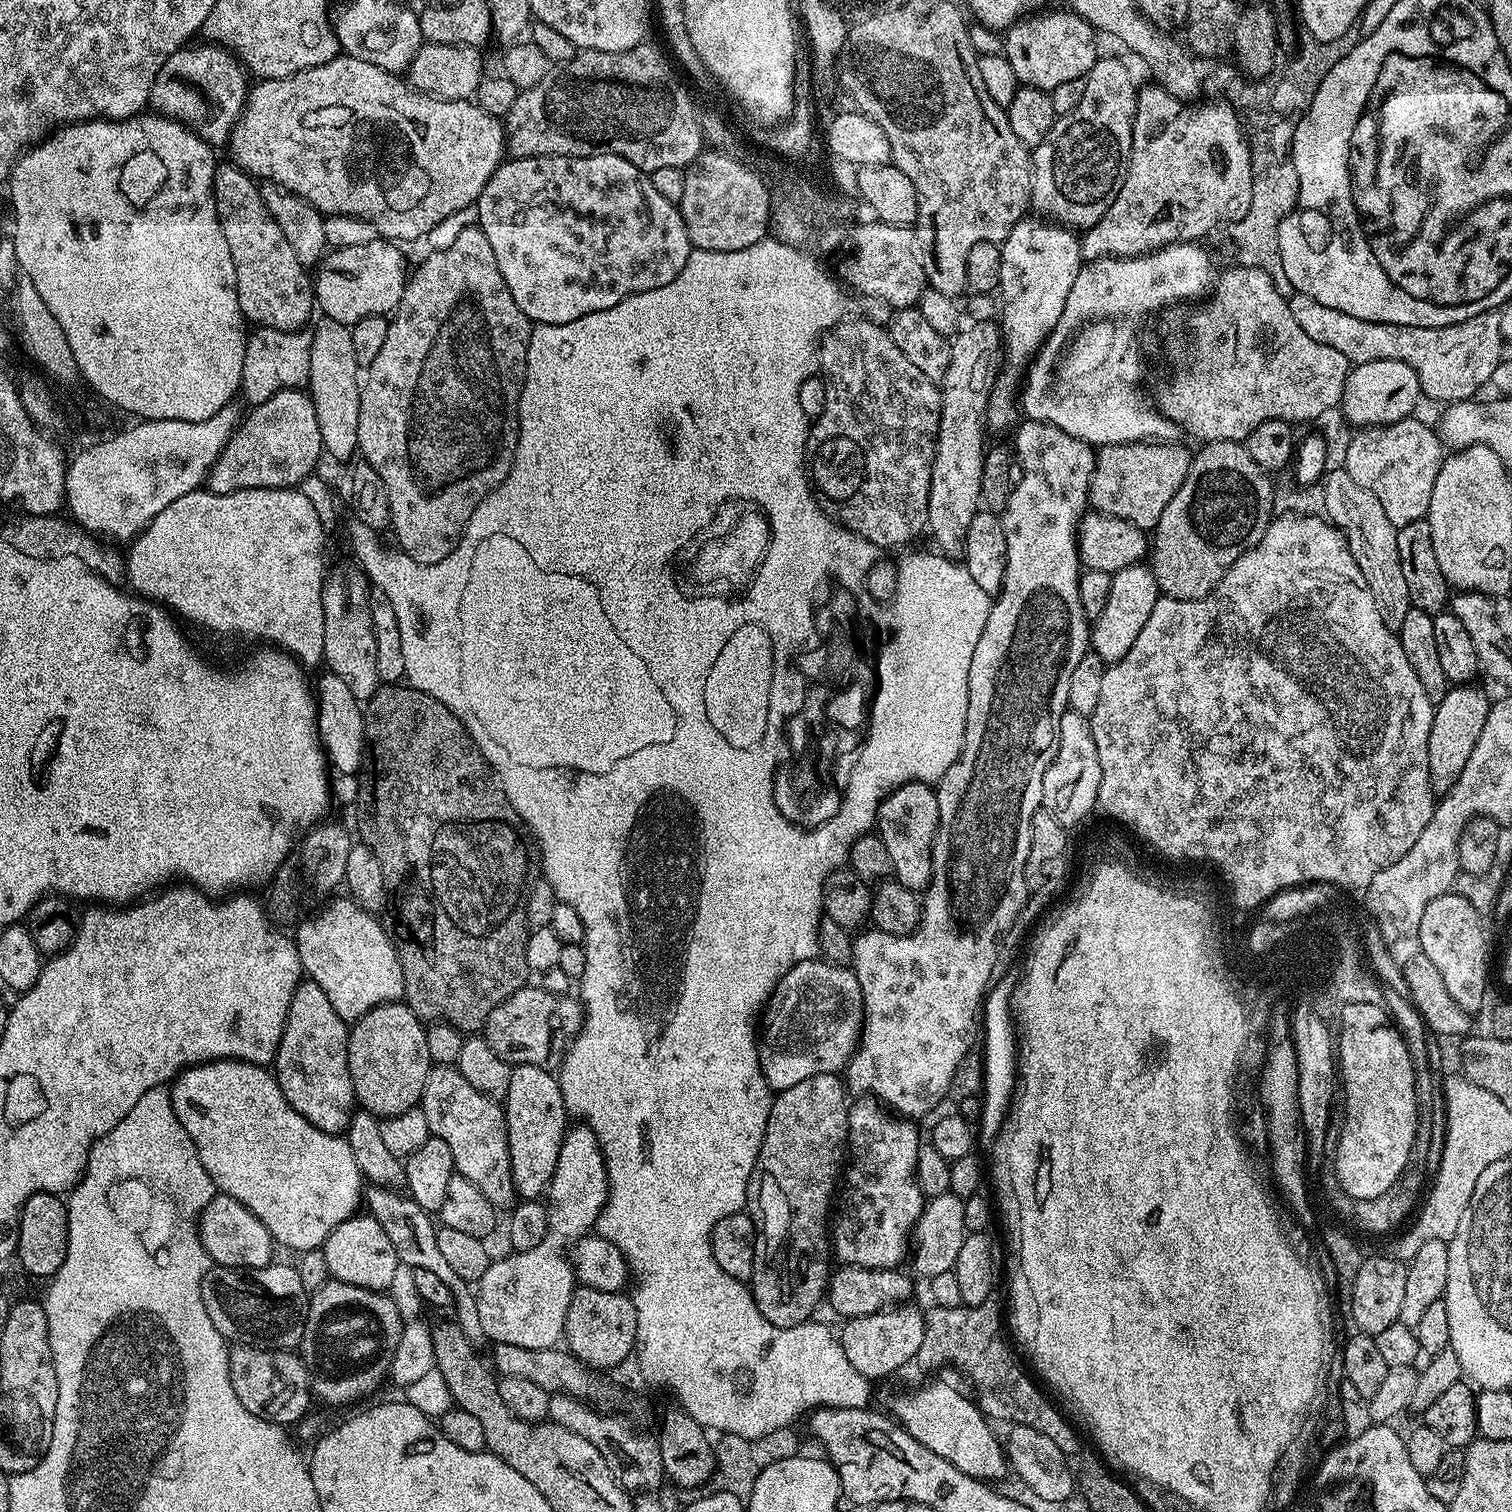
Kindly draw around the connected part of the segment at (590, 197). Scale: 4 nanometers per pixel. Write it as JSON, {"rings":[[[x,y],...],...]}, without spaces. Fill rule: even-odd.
{"rings":[[[598,154],[597,156],[527,156],[521,160],[508,158],[486,182],[482,194],[474,205],[478,227],[486,234],[490,247],[494,250],[494,258],[498,261],[498,270],[502,270],[502,278],[506,278],[506,286],[510,294],[514,294],[514,302],[518,302],[518,310],[526,314],[536,324],[565,324],[574,322],[586,314],[594,314],[598,310],[606,310],[610,306],[618,306],[618,302],[627,296],[633,296],[646,290],[654,290],[658,286],[666,286],[666,282],[674,282],[686,266],[686,258],[694,251],[686,222],[682,218],[679,207],[672,204],[656,189],[651,175],[641,172],[626,158],[618,158],[614,154]]]}

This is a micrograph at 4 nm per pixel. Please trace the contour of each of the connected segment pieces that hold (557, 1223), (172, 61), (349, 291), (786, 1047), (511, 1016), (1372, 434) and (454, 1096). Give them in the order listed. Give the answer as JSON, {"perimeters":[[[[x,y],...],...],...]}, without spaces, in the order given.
{"perimeters":[[[[572,1126],[567,1129],[564,1143],[560,1145],[560,1153],[558,1154],[558,1162],[552,1175],[552,1181],[549,1182],[546,1189],[546,1207],[548,1210],[548,1233],[546,1234],[546,1238],[542,1238],[542,1242],[538,1246],[534,1246],[534,1250],[508,1254],[505,1260],[500,1260],[497,1264],[496,1261],[489,1263],[486,1274],[482,1274],[482,1278],[478,1282],[478,1287],[475,1289],[478,1318],[482,1318],[482,1330],[485,1337],[496,1344],[509,1344],[510,1346],[526,1348],[550,1348],[561,1343],[564,1335],[564,1323],[566,1322],[566,1310],[570,1310],[570,1302],[574,1295],[574,1269],[566,1252],[564,1256],[564,1247],[568,1243],[569,1247],[573,1242],[579,1240],[581,1236],[589,1235],[595,1229],[596,1220],[600,1217],[601,1212],[604,1211],[604,1203],[608,1200],[608,1171],[604,1165],[604,1153],[600,1147],[600,1141],[597,1140],[596,1135],[587,1126],[579,1127],[574,1128]]],[[[215,42],[203,43],[197,48],[181,48],[164,63],[148,95],[148,104],[153,113],[178,121],[191,132],[197,132],[207,144],[227,145],[232,127],[244,115],[250,76],[229,49]]],[[[387,238],[366,242],[366,246],[333,248],[314,272],[314,304],[325,317],[349,326],[367,316],[395,313],[404,293],[406,271],[401,245]]],[[[820,958],[798,962],[776,983],[776,988],[762,1012],[758,1047],[764,1081],[769,1088],[782,1093],[790,1086],[798,1086],[798,1082],[806,1082],[806,1078],[814,1078],[814,1074],[839,1073],[856,1051],[863,1022],[862,990],[851,967],[833,966]]],[[[542,986],[519,988],[506,1002],[499,1004],[490,1014],[482,1035],[488,1045],[506,1063],[547,1065],[548,1055],[559,1040],[568,1042],[580,1031],[582,1005],[571,995],[550,994]]],[[[1416,419],[1373,424],[1353,431],[1342,465],[1362,490],[1370,490],[1370,494],[1382,502],[1386,518],[1390,518],[1397,529],[1406,526],[1406,522],[1418,522],[1427,517],[1430,494],[1434,494],[1438,470],[1446,459],[1446,448],[1437,429]]],[[[436,1066],[428,1073],[424,1093],[419,1102],[424,1109],[426,1122],[430,1122],[432,1135],[442,1138],[454,1154],[454,1166],[459,1175],[464,1176],[498,1210],[508,1210],[517,1199],[512,1185],[512,1167],[508,1149],[508,1131],[504,1121],[503,1107],[486,1094],[474,1090],[460,1069],[455,1066]]]]}

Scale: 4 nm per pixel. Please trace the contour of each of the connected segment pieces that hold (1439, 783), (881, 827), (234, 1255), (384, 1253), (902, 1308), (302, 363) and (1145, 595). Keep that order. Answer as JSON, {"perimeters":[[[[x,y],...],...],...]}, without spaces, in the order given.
{"perimeters":[[[[1452,686],[1448,693],[1435,701],[1430,726],[1430,782],[1436,794],[1449,792],[1458,782],[1462,770],[1466,770],[1466,762],[1470,762],[1470,753],[1474,751],[1474,742],[1482,734],[1482,726],[1486,726],[1486,718],[1490,707],[1490,699],[1476,686]]],[[[897,784],[876,808],[875,831],[890,854],[892,876],[902,886],[913,890],[928,887],[932,877],[932,843],[938,830],[938,798],[926,784]]],[[[223,1194],[213,1196],[212,1201],[200,1214],[198,1231],[202,1246],[213,1265],[247,1270],[265,1268],[266,1265],[273,1263],[272,1236],[266,1230],[266,1226],[262,1226],[262,1222],[258,1222],[258,1218],[254,1218],[254,1214],[250,1214],[250,1210],[246,1210],[246,1206],[242,1206],[242,1202],[234,1198]]],[[[367,1214],[351,1216],[346,1222],[339,1224],[326,1238],[322,1251],[331,1279],[341,1280],[350,1286],[362,1286],[366,1290],[388,1290],[394,1274],[402,1270],[394,1246],[390,1246],[390,1238],[386,1238],[386,1230],[382,1230],[376,1219]]],[[[900,1303],[864,1317],[854,1317],[838,1332],[840,1345],[844,1347],[846,1358],[850,1358],[850,1366],[854,1366],[854,1370],[858,1370],[858,1374],[865,1376],[868,1381],[877,1382],[883,1376],[892,1376],[899,1368],[915,1361],[918,1346],[922,1346],[924,1337],[925,1313],[919,1312],[913,1304]]],[[[257,327],[249,335],[246,354],[242,358],[242,378],[240,379],[242,396],[249,400],[249,405],[255,406],[266,402],[266,398],[287,388],[303,389],[308,384],[311,342],[312,332],[308,330],[287,332]]],[[[1147,563],[1131,564],[1111,573],[1111,577],[1110,598],[1106,598],[1106,606],[1100,617],[1090,624],[1091,651],[1097,652],[1105,665],[1117,664],[1130,650],[1130,646],[1134,646],[1134,638],[1142,634],[1142,626],[1146,626],[1146,618],[1150,618],[1150,610],[1154,610],[1162,595]]]]}

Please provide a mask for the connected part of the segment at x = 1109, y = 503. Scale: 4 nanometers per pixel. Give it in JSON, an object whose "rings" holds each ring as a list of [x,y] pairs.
{"rings":[[[1168,442],[1103,445],[1096,452],[1096,465],[1088,487],[1091,507],[1139,528],[1155,529],[1162,510],[1166,510],[1170,498],[1178,494],[1188,473],[1190,452],[1172,447],[1176,446]]]}

